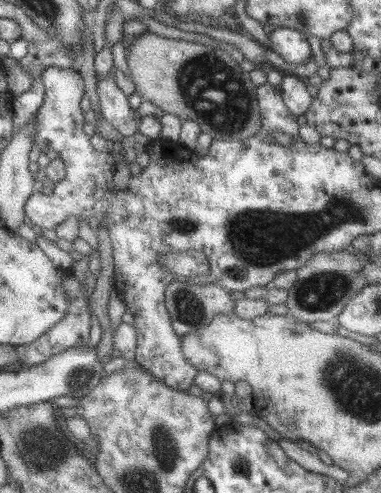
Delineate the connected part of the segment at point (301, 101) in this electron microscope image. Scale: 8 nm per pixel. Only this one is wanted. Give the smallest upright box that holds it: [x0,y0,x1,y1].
[278,73,313,117]

